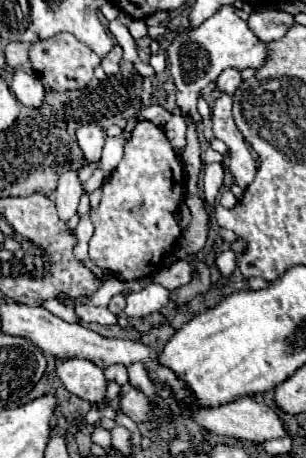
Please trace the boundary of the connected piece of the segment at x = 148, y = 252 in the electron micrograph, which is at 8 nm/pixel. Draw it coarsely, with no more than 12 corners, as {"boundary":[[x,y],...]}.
{"boundary":[[137,122],[89,212],[89,256],[153,276],[181,236],[183,164]]}

